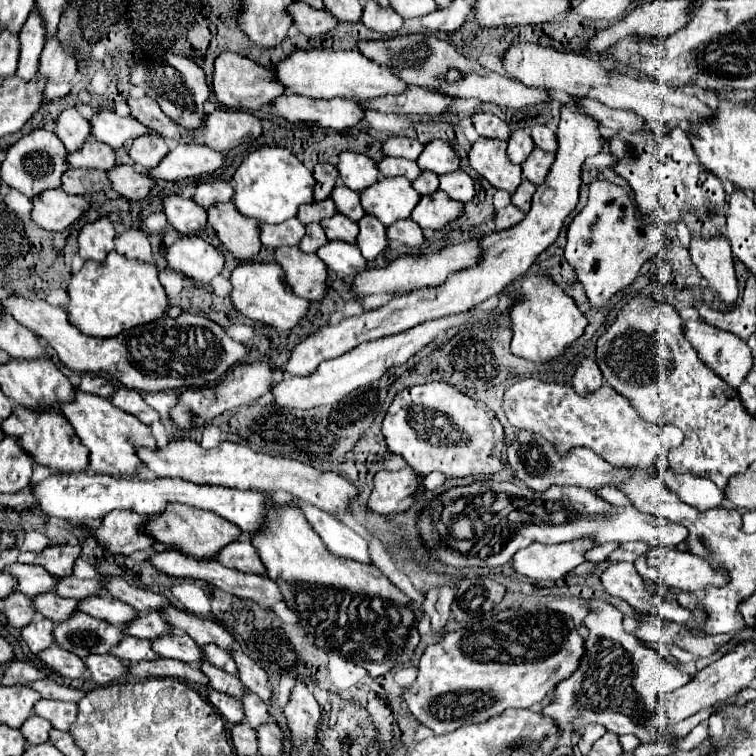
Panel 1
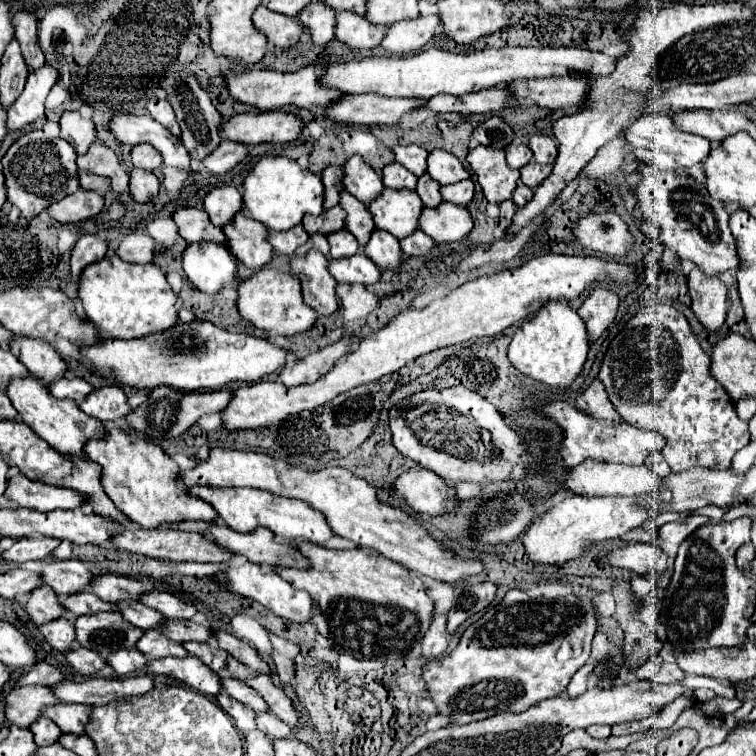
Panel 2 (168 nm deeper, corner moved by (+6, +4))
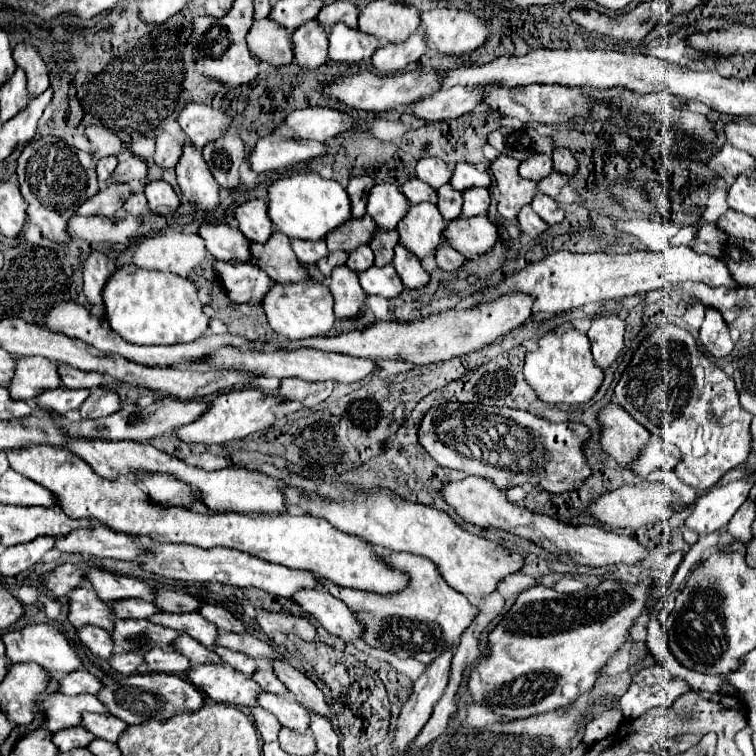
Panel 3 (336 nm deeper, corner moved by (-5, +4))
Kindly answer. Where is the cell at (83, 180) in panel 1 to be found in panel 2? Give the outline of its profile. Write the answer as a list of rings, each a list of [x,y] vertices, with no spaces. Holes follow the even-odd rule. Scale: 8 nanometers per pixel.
[[[78,171],[78,179],[80,179],[80,189],[88,189],[88,191],[100,191],[100,195],[104,195],[110,189],[108,179],[100,177],[100,175],[92,175],[88,171]]]

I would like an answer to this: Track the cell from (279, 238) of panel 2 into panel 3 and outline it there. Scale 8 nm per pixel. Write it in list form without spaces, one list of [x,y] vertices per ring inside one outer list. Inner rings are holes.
[[[299,239],[293,241],[293,251],[303,265],[313,265],[319,259],[327,257],[329,253],[325,247],[325,241],[299,241]]]

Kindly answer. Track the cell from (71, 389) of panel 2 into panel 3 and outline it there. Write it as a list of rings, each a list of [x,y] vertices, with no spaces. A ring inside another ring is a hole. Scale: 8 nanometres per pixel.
[[[59,387],[59,391],[43,391],[43,395],[35,397],[35,409],[47,413],[47,415],[67,415],[67,411],[79,409],[81,403],[89,397],[87,389],[65,389]]]

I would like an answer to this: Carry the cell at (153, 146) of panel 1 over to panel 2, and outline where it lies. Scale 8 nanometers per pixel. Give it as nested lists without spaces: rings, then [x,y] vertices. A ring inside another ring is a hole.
[[[142,143],[142,145],[134,145],[132,151],[132,163],[134,167],[140,167],[140,169],[146,169],[146,171],[154,171],[160,167],[162,163],[162,155],[160,151],[156,151],[152,145],[148,143]]]

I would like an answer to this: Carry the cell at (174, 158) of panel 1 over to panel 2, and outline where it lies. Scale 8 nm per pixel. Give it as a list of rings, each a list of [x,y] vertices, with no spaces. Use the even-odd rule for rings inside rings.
[[[222,141],[210,155],[206,155],[200,161],[200,165],[202,165],[202,169],[206,169],[210,173],[226,173],[236,163],[240,163],[244,157],[246,157],[246,149],[242,143]]]

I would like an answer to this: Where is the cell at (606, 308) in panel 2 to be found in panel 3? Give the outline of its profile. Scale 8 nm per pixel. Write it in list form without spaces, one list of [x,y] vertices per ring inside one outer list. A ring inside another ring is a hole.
[[[595,317],[587,331],[593,361],[599,369],[609,369],[623,349],[625,319],[623,317]]]

